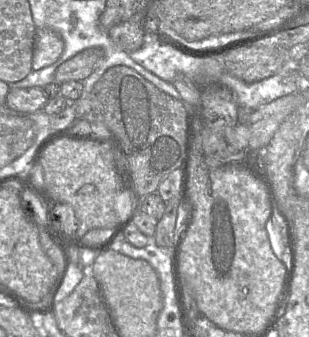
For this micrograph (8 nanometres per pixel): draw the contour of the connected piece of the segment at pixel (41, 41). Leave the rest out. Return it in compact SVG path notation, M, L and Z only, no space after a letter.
M37 28L32 58L32 69L40 70L55 63L64 50L61 36L49 28Z

